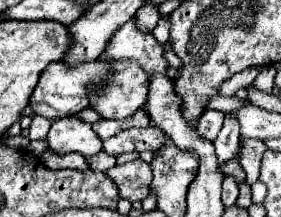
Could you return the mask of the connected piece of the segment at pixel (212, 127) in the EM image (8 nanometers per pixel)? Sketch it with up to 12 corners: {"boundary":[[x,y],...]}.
{"boundary":[[206,108],[198,118],[198,134],[214,140],[224,112]]}

